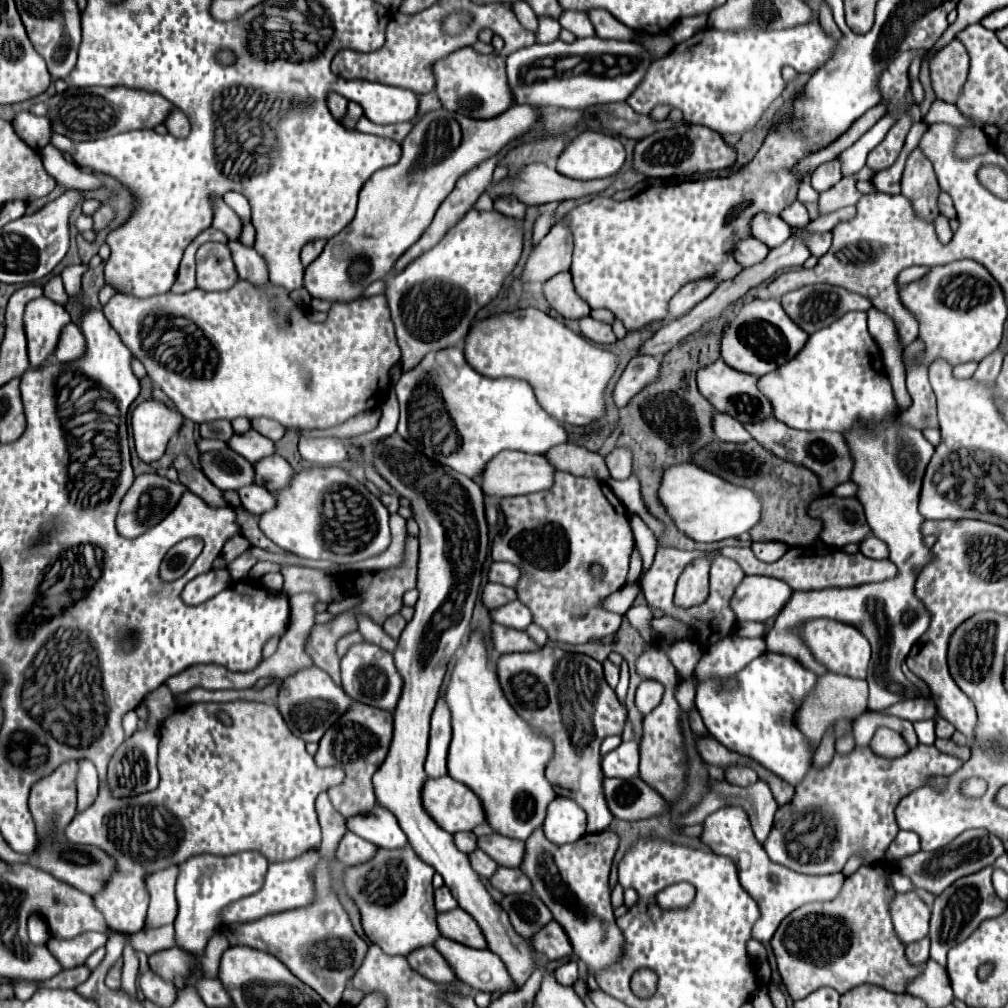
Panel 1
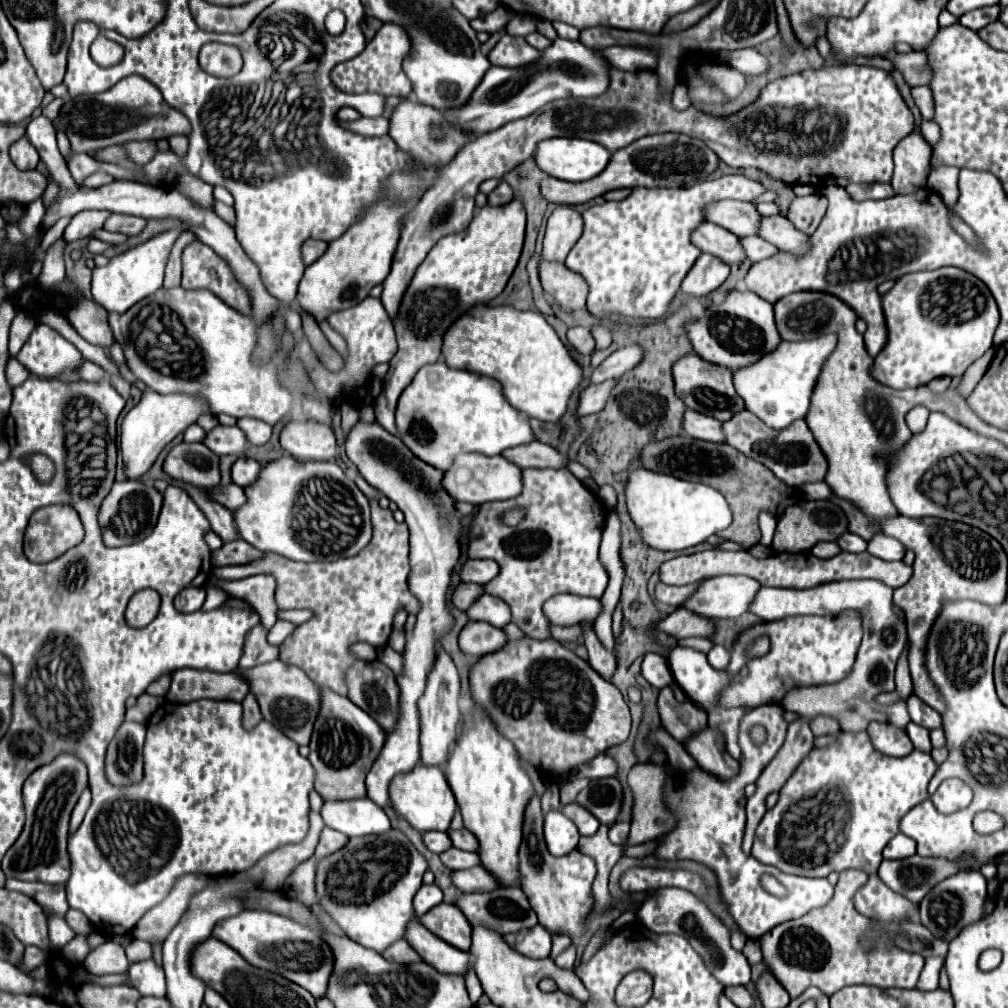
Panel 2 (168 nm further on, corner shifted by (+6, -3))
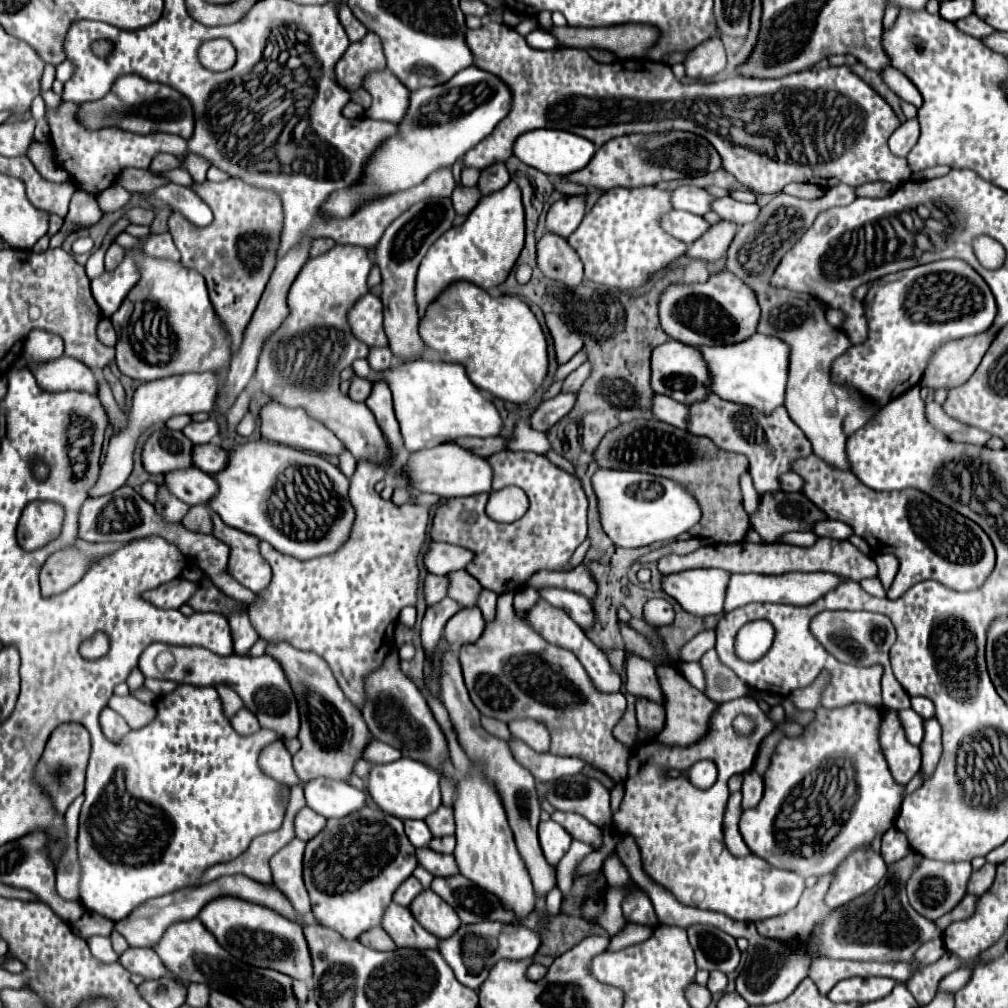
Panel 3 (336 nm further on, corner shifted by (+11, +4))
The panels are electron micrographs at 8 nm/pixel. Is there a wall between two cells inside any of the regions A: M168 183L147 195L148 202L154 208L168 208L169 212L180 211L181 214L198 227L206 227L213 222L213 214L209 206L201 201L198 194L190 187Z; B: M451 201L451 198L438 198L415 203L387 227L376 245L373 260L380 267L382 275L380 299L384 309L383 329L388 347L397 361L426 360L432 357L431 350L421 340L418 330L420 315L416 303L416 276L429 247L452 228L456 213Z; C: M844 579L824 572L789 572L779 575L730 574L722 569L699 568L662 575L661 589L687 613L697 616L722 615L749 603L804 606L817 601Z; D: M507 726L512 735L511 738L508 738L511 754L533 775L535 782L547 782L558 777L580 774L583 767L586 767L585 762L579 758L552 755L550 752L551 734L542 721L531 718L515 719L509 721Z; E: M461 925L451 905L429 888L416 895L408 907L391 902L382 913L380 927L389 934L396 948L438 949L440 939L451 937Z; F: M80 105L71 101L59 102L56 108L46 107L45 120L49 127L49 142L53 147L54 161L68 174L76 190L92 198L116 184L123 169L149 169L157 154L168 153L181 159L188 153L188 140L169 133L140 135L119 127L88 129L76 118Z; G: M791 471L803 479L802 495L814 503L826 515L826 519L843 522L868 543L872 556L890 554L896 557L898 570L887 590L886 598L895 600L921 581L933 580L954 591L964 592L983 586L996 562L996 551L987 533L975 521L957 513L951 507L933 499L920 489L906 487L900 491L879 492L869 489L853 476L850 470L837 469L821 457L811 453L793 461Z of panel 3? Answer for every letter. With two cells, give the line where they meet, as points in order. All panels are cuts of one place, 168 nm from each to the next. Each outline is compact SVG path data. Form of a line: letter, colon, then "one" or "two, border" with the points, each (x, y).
A: one
B: one
C: two, border (730, 574), (724, 590), (723, 611)
D: two, border (512, 736), (523, 740), (539, 752), (549, 752)
E: two, border (408, 907), (412, 916), (439, 940)
F: one
G: one

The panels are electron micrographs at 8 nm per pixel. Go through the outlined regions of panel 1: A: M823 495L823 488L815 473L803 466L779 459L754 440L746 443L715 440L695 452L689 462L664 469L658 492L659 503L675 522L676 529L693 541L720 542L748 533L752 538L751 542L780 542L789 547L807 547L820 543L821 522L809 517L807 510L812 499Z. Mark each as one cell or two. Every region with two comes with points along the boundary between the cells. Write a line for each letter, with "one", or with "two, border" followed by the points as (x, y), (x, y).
A: two, border (688, 462), (753, 492), (759, 500), (761, 514), (759, 521), (748, 532)

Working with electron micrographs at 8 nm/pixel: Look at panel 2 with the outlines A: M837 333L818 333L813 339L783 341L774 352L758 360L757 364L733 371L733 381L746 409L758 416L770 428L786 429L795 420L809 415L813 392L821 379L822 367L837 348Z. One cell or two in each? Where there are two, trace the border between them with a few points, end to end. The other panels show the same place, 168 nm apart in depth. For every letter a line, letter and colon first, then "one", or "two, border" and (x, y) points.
A: one

